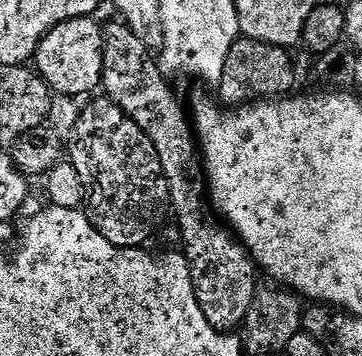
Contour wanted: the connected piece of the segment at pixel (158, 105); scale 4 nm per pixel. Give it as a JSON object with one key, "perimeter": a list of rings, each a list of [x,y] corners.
{"perimeter":[[[121,19],[114,20],[110,25],[106,24],[103,29],[105,42],[101,83],[104,96],[117,104],[150,137],[158,153],[158,161],[169,180],[171,213],[173,217],[177,216],[177,225],[181,228],[181,241],[185,244],[183,252],[188,258],[189,274],[195,287],[195,299],[199,303],[199,311],[203,311],[203,319],[207,319],[207,323],[211,323],[211,327],[215,327],[220,333],[233,333],[240,330],[245,316],[251,310],[251,303],[255,299],[259,284],[258,266],[250,257],[248,249],[214,216],[207,204],[207,193],[199,176],[199,145],[195,140],[195,130],[186,110],[185,113],[181,110],[181,105],[177,102],[172,87],[169,86],[170,78],[163,72],[162,66],[155,60],[151,50],[144,45],[143,40],[131,31],[131,27]]]}

